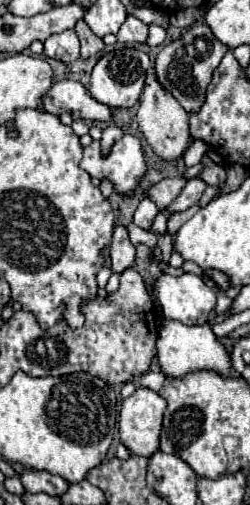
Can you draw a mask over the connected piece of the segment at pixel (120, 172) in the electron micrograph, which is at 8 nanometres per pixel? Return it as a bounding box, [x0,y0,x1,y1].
[80,134,148,194]

